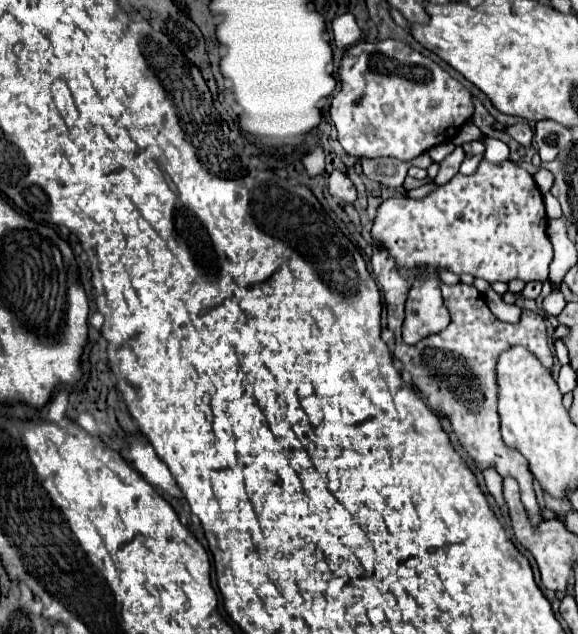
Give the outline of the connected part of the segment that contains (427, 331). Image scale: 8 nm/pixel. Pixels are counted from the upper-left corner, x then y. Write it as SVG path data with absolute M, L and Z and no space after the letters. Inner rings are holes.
M482 160L480 166L478 166L478 170L476 170L474 174L470 174L470 176L456 174L450 182L446 182L446 184L442 184L442 186L436 186L436 188L432 190L432 194L428 194L428 196L424 196L424 198L420 198L420 200L406 198L406 196L384 200L384 202L380 204L380 208L378 208L378 214L376 214L376 220L374 220L374 228L372 228L372 236L380 242L380 248L386 248L386 250L390 252L390 256L398 262L402 276L406 276L406 278L414 276L414 274L416 274L414 270L418 270L418 268L416 268L418 264L426 264L426 266L428 266L428 280L416 278L416 280L414 280L414 286L410 288L410 294L408 294L406 320L404 320L404 326L402 326L402 338L404 338L404 342L406 342L406 344L416 344L416 342L420 342L422 338L444 330L444 328L450 324L450 314L448 314L448 310L446 310L446 306L444 306L444 302L442 302L442 294L440 294L440 288L438 288L438 272L436 272L436 266L444 266L444 268L452 270L452 272L458 274L458 276L470 272L472 276L484 278L488 284L494 284L494 282L498 282L498 280L510 282L510 280L514 280L514 278L520 278L520 280L524 280L524 282L532 282L532 280L546 282L546 280L548 280L548 266L550 266L550 260L552 260L552 244L550 244L550 240L548 240L548 236L546 236L546 222L548 222L548 218L546 218L542 194L540 194L538 186L536 186L532 174L528 174L524 168L516 166L512 160L506 160L506 162L502 162L502 164L492 164L492 162L488 162L488 160Z

